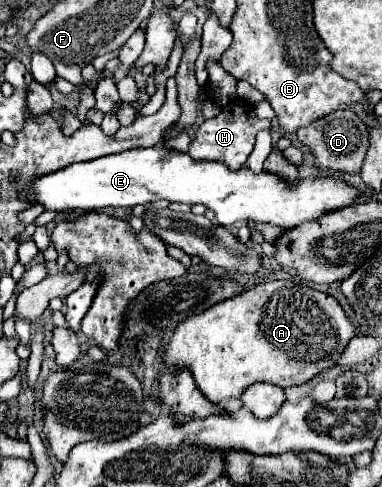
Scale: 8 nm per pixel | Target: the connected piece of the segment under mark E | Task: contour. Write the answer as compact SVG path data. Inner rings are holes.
M163 143L147 149L131 149L99 157L93 161L73 163L59 171L35 177L29 189L21 191L21 197L31 205L41 205L45 211L93 211L105 207L135 207L149 205L159 199L179 203L203 203L215 211L217 221L229 227L235 221L261 221L291 229L303 221L317 219L319 215L347 207L357 191L337 177L303 179L295 185L287 185L277 175L261 171L255 175L251 169L229 171L223 163L195 163L187 153L177 153Z

